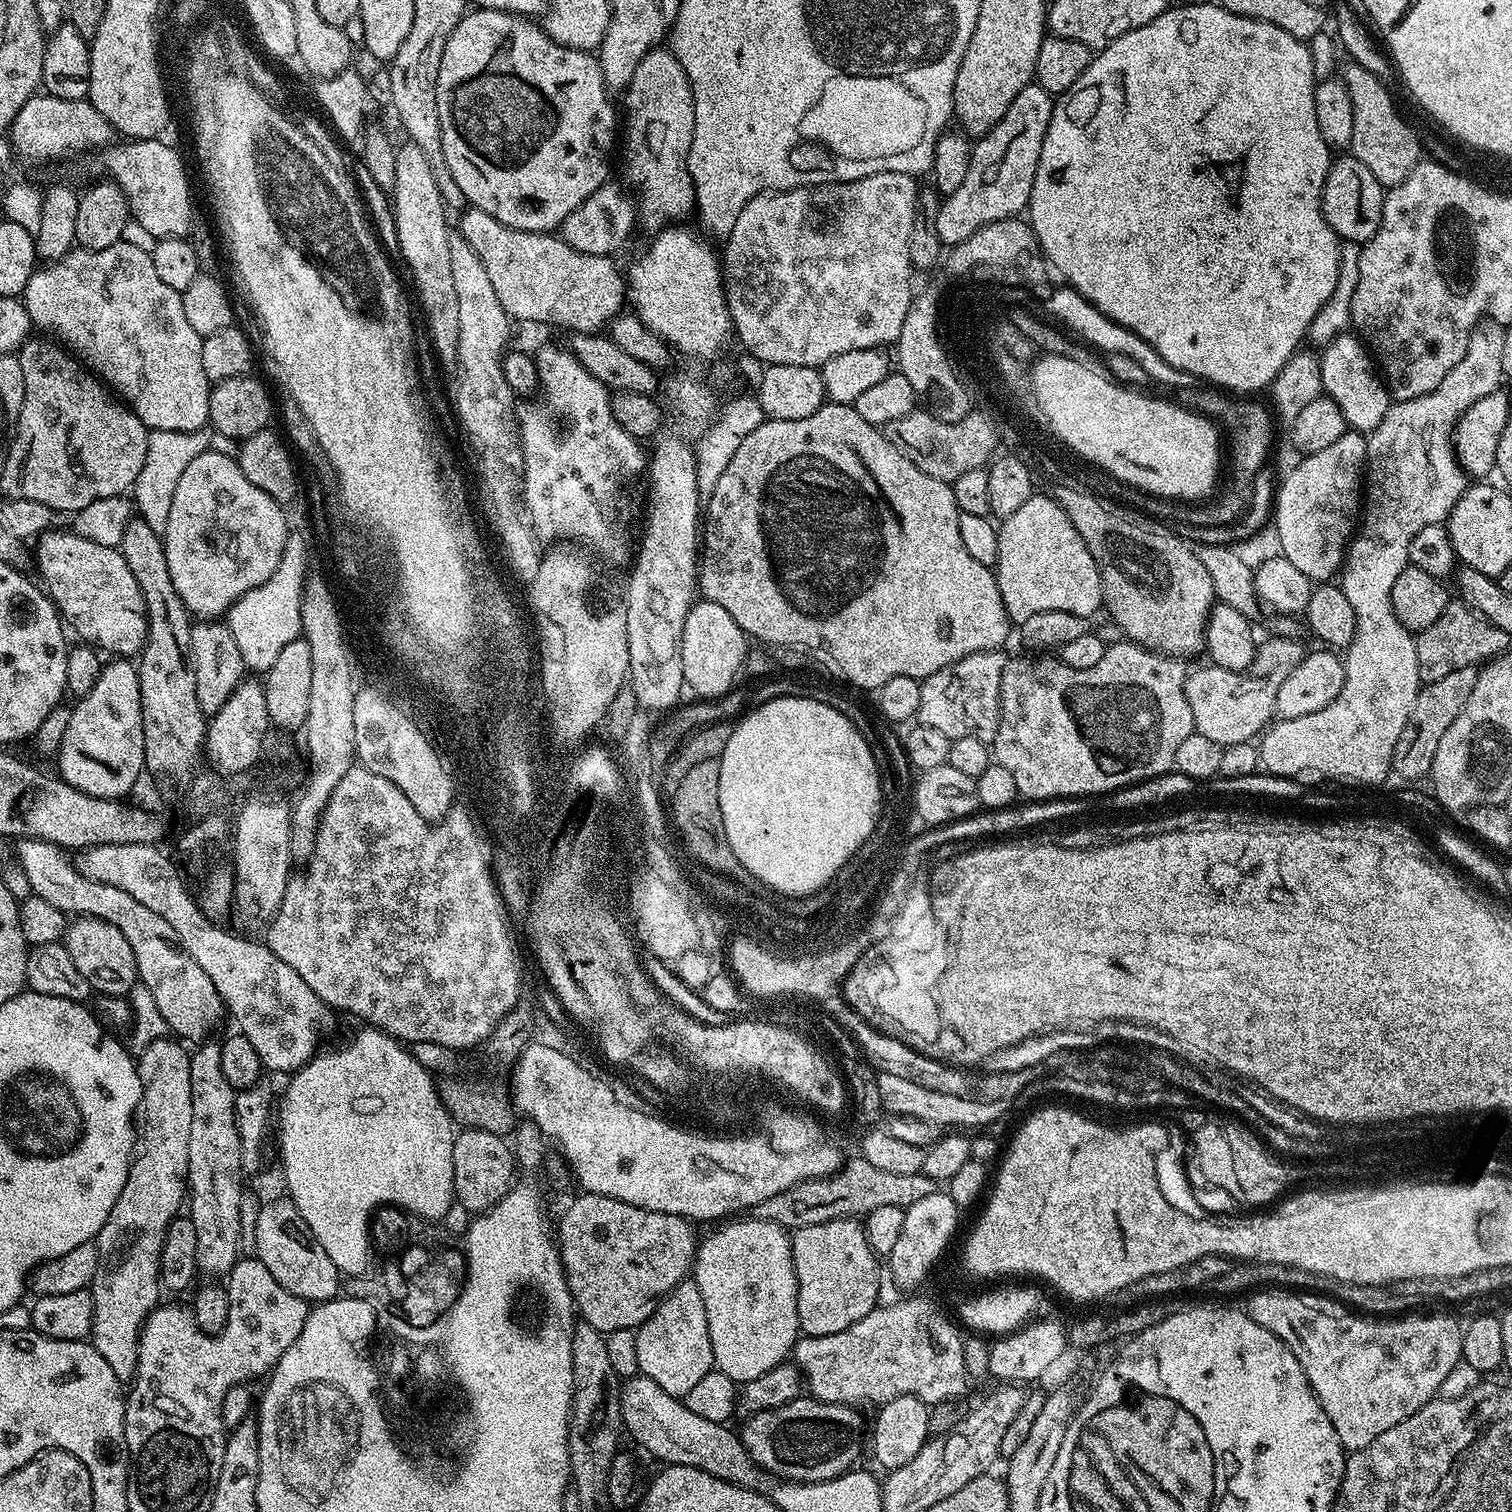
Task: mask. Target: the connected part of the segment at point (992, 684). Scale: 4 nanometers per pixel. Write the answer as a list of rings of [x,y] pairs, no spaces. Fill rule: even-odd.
[[[993,650],[970,654],[950,666],[942,666],[942,670],[938,670],[934,674],[925,676],[920,681],[920,697],[918,698],[918,710],[915,719],[919,723],[932,727],[933,730],[939,730],[941,734],[946,734],[948,740],[978,738],[983,744],[991,745],[1000,721],[1002,674],[1009,661],[1009,657],[1007,655],[1003,656],[1002,653],[1003,651]]]

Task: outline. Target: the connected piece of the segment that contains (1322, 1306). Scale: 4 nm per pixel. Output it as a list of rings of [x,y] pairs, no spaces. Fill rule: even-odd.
[[[1256,1290],[1248,1298],[1249,1318],[1273,1332],[1296,1355],[1312,1393],[1318,1398],[1326,1418],[1330,1418],[1341,1446],[1348,1452],[1370,1446],[1378,1434],[1386,1434],[1390,1426],[1398,1426],[1398,1422],[1422,1410],[1426,1402],[1437,1399],[1446,1374],[1462,1360],[1464,1330],[1461,1321],[1452,1316],[1401,1315],[1388,1318],[1392,1320],[1376,1320],[1380,1318],[1357,1314],[1331,1295],[1313,1294],[1308,1290]]]

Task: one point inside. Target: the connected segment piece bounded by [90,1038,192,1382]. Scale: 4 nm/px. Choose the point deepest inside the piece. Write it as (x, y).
(126, 1288)

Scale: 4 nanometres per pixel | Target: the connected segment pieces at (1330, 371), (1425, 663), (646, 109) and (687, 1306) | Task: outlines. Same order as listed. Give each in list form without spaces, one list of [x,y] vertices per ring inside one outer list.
[[[1347,332],[1325,345],[1320,354],[1320,369],[1325,395],[1338,404],[1351,429],[1369,432],[1381,424],[1392,405],[1391,393],[1358,336]]]
[[[1449,602],[1446,610],[1438,614],[1438,619],[1416,636],[1418,674],[1424,684],[1438,682],[1438,678],[1446,678],[1446,674],[1483,665],[1492,657],[1509,651],[1509,648],[1510,638],[1506,630],[1498,630],[1498,626],[1479,616],[1463,602]]]
[[[651,48],[638,62],[634,78],[626,89],[628,121],[622,124],[624,176],[640,187],[638,220],[659,230],[673,222],[684,222],[698,204],[698,189],[688,162],[690,142],[694,142],[694,98],[686,70],[671,50]]]
[[[695,1279],[681,1280],[674,1290],[669,1292],[655,1310],[646,1318],[646,1322],[635,1329],[638,1342],[639,1375],[650,1378],[666,1390],[666,1394],[683,1398],[701,1378],[713,1371],[712,1343],[710,1330],[706,1322],[706,1302],[698,1290]]]

